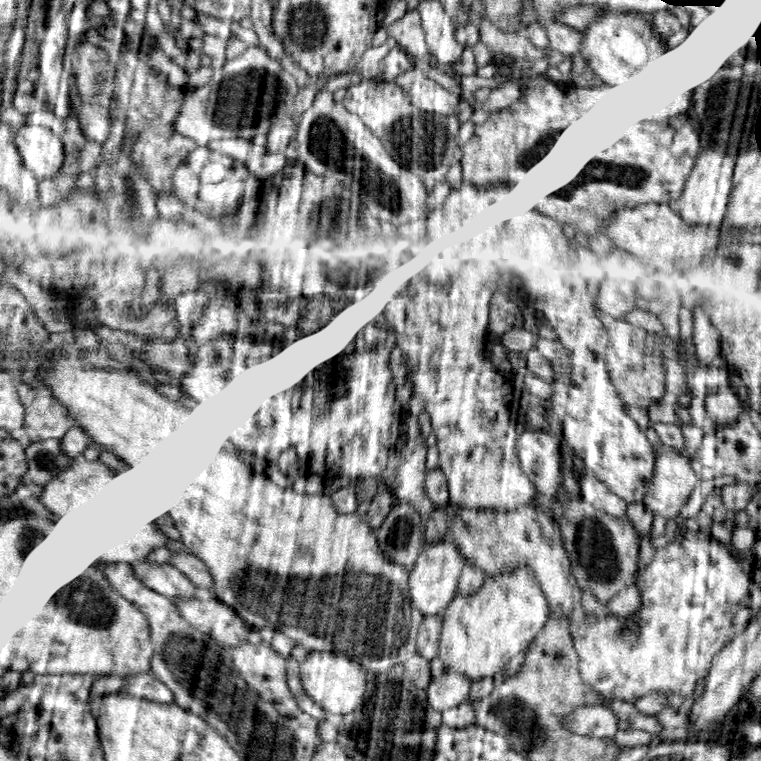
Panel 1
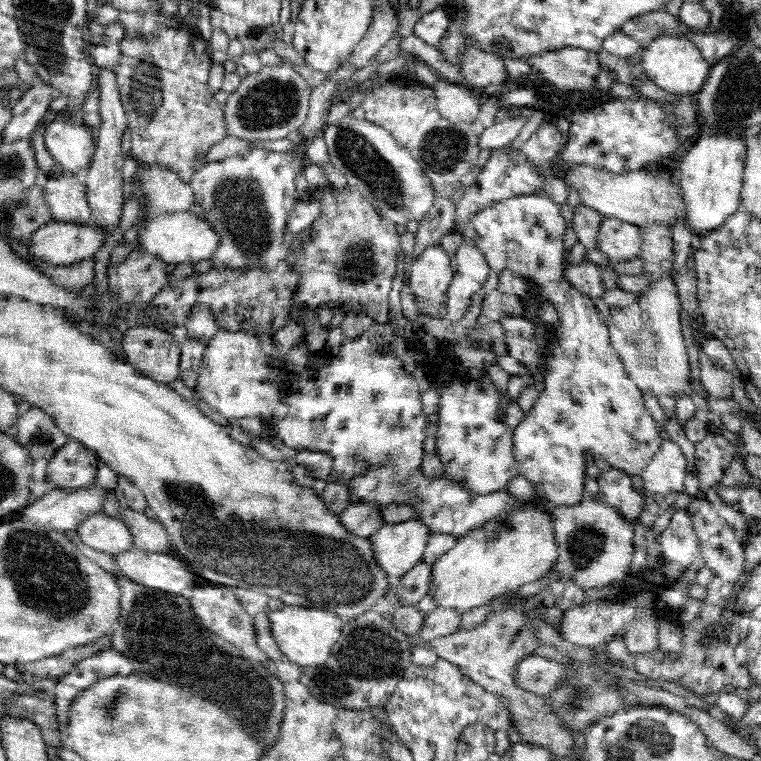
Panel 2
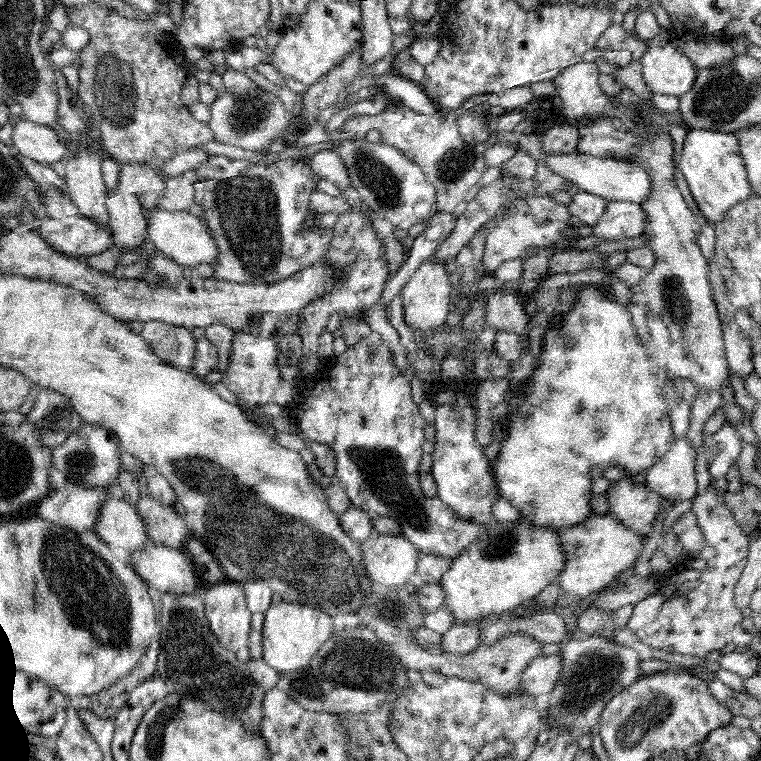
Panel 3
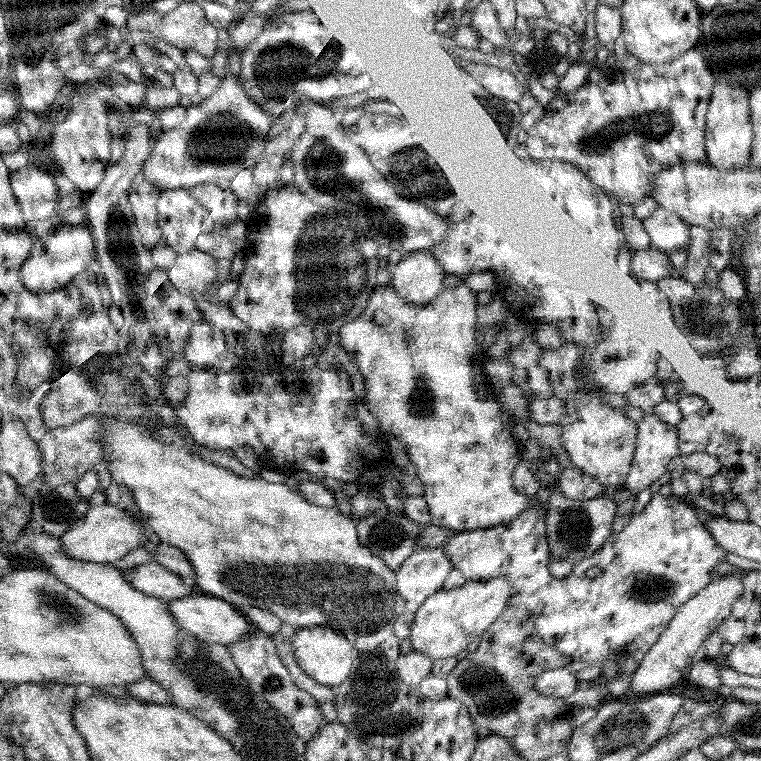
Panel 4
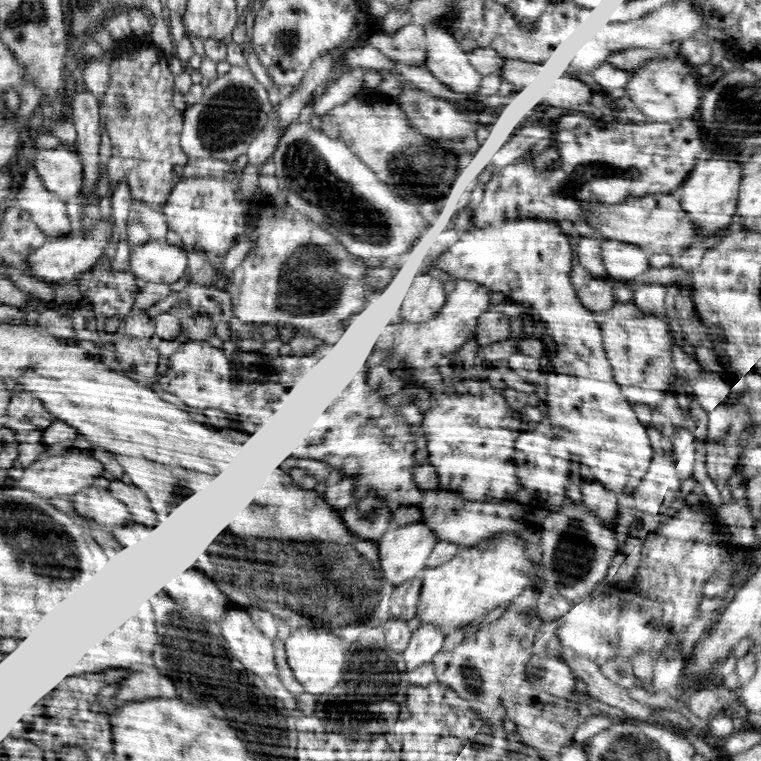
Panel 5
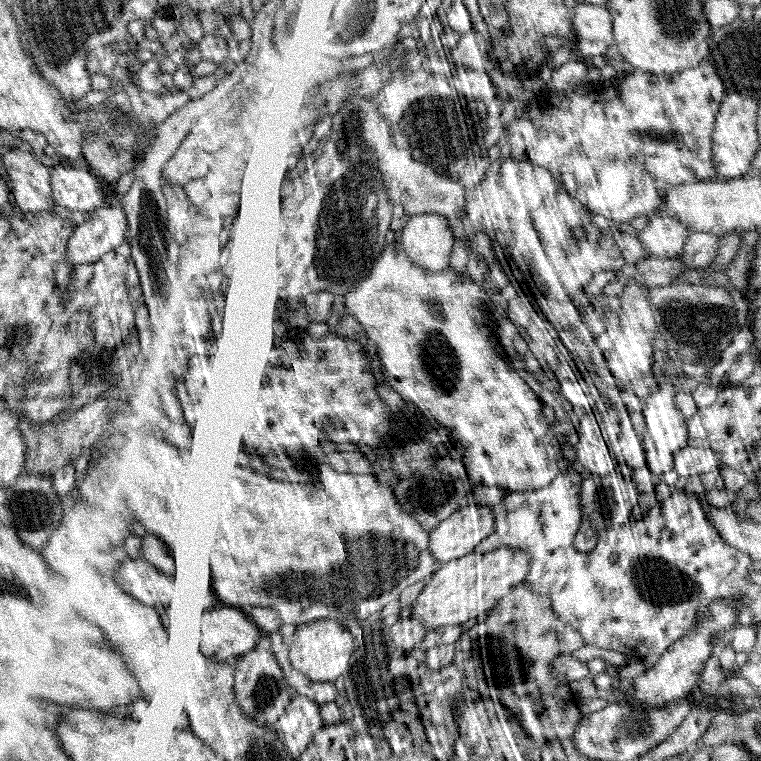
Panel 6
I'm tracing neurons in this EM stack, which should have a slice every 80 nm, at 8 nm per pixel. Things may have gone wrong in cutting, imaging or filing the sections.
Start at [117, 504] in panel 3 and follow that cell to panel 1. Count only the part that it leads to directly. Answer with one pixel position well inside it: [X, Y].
[167, 580]

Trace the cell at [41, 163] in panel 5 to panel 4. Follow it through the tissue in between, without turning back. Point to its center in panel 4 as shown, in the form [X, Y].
[36, 192]

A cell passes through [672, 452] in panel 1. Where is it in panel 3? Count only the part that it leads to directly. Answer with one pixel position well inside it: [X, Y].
[674, 477]

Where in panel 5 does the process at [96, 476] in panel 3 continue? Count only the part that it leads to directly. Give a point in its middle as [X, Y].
[59, 437]

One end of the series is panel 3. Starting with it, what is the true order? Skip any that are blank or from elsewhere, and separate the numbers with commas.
3, 2, 5, 1, 4, 6

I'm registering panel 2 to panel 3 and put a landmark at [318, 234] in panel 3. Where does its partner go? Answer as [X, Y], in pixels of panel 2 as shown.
[315, 220]

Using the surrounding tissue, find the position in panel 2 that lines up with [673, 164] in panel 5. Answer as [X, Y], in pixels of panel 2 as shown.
[679, 138]

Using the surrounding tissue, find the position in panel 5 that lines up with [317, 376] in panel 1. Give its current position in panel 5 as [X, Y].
[246, 365]

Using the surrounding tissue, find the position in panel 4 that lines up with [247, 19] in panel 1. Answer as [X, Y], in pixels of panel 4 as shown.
[219, 58]

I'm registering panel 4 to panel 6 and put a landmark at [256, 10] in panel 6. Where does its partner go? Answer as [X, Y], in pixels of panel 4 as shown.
[225, 45]

